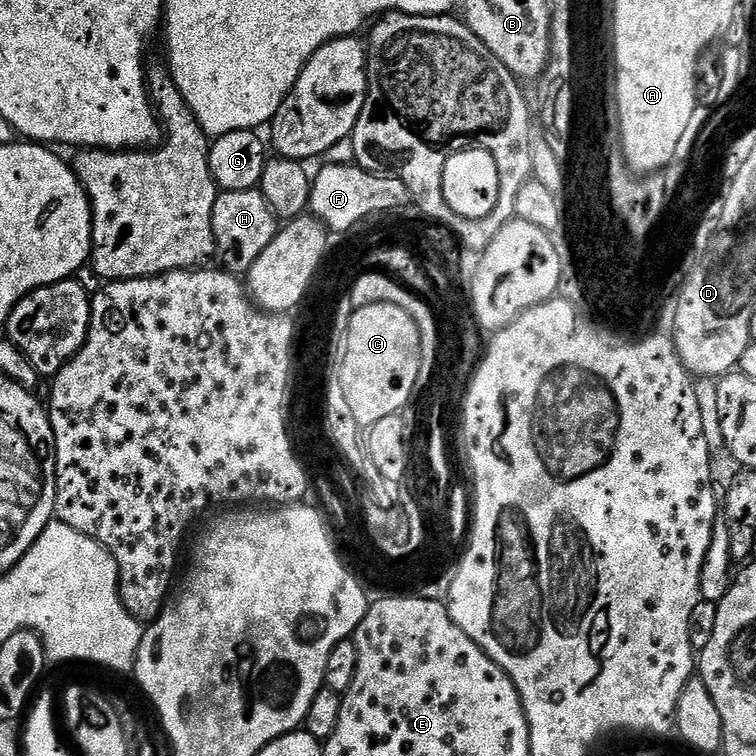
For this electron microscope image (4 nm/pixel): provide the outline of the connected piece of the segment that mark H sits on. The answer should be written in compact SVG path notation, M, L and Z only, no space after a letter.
M256 188L250 190L234 190L233 192L221 191L214 202L212 215L212 229L214 230L214 253L217 260L227 271L233 274L244 274L270 246L278 231L278 217L266 198Z

